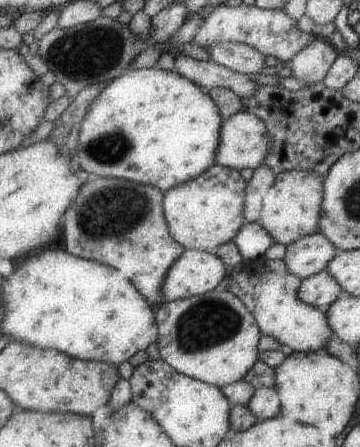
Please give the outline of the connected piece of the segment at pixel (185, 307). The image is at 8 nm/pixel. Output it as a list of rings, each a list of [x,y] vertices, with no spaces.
[[[214,289],[198,296],[161,303],[157,311],[158,338],[156,339],[161,359],[177,372],[221,387],[239,380],[258,360],[258,343],[262,336],[254,315],[243,301],[228,289]]]

